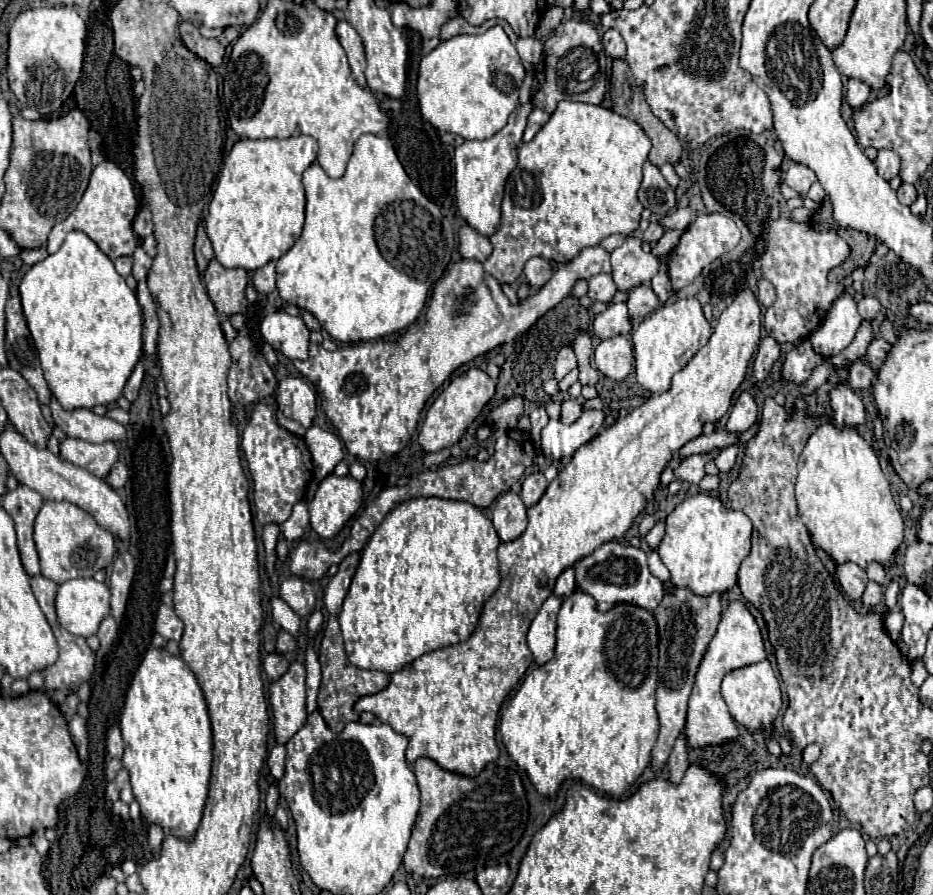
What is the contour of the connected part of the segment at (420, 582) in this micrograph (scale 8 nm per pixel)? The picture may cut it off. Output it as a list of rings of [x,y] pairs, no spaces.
[[[420,497],[400,503],[386,515],[360,553],[360,565],[338,615],[344,649],[352,665],[394,673],[414,659],[436,649],[466,641],[482,611],[484,601],[498,589],[500,573],[496,549],[500,539],[488,515],[462,501]]]

